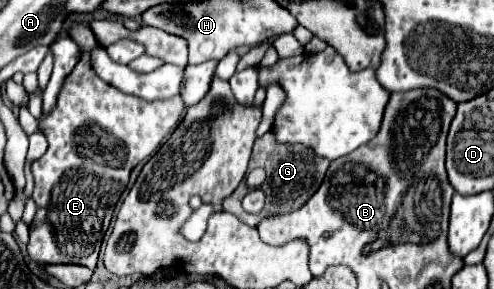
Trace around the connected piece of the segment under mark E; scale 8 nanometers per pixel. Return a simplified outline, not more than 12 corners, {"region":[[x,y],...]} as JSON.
{"region":[[83,55],[41,125],[27,253],[95,269],[131,169],[181,121]]}

